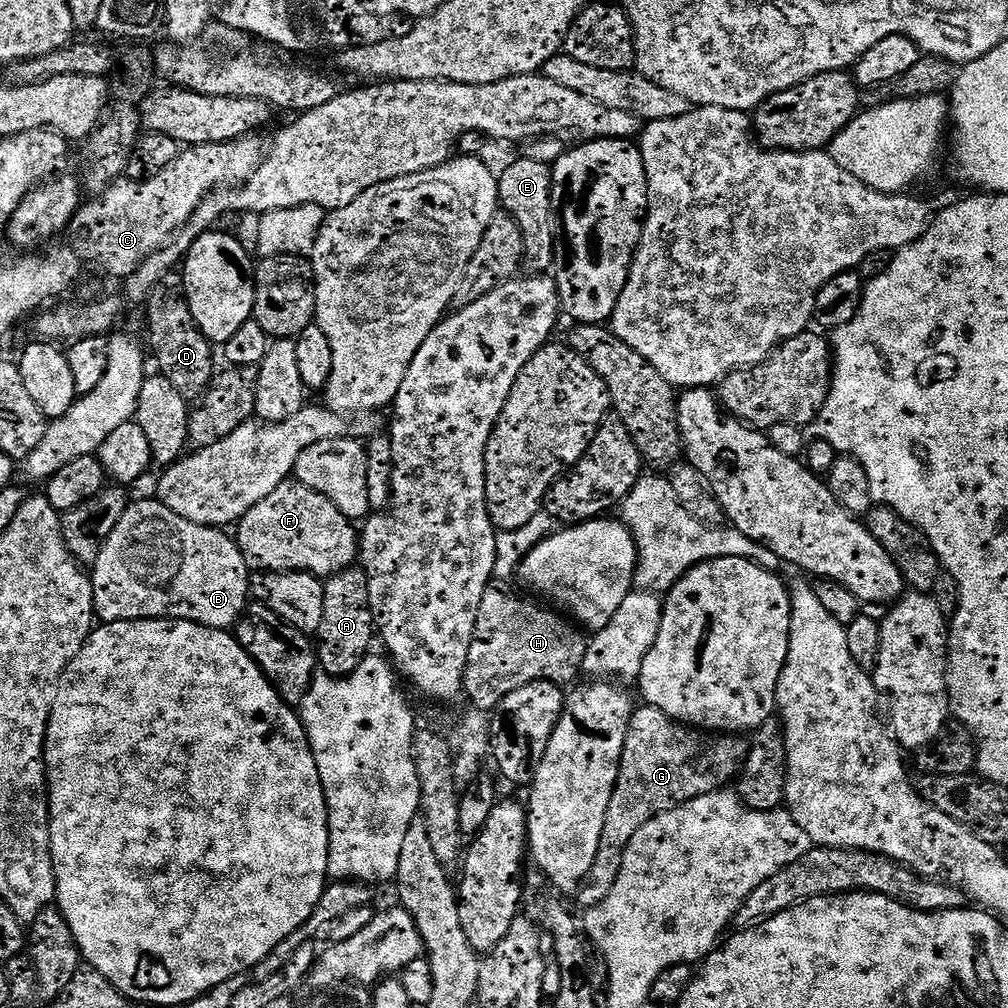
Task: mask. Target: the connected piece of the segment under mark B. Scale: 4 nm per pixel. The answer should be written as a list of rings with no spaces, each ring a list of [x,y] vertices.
[[[156,498],[140,500],[137,504],[136,501],[129,503],[128,509],[124,511],[118,522],[118,526],[114,526],[114,530],[106,538],[95,564],[91,565],[90,568],[95,615],[105,624],[113,624],[119,620],[189,620],[195,624],[210,626],[211,628],[235,629],[250,604],[250,569],[246,558],[240,553],[239,543],[233,537],[231,540],[226,533],[228,532],[219,527],[208,527],[187,521],[186,518],[174,514],[174,511],[168,509]]]

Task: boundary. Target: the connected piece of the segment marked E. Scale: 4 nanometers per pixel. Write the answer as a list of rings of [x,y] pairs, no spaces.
[[[519,158],[499,173],[500,203],[513,216],[524,235],[526,268],[532,274],[544,274],[555,265],[558,251],[558,208],[552,199],[552,170],[542,162]]]

